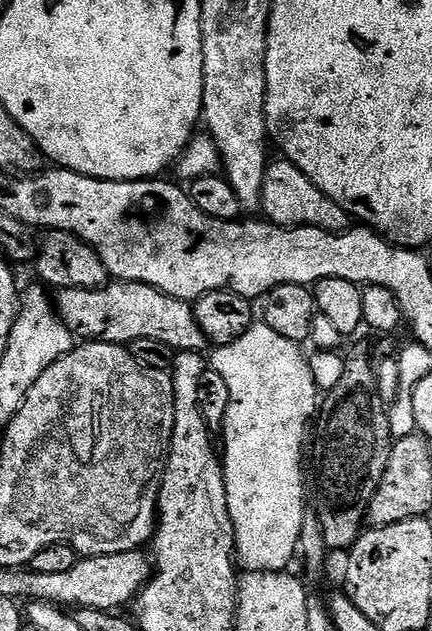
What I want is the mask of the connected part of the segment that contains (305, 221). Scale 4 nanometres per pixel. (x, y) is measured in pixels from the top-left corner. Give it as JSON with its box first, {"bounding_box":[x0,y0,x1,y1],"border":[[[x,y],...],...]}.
{"bounding_box":[260,159,351,233],"border":[[[285,159],[271,160],[266,167],[262,183],[262,204],[260,213],[271,225],[283,227],[305,227],[308,229],[323,229],[329,233],[341,233],[351,224],[350,214],[345,213],[300,167]]]}

